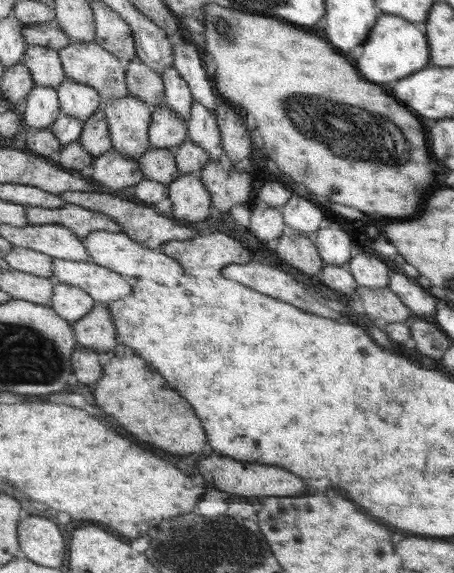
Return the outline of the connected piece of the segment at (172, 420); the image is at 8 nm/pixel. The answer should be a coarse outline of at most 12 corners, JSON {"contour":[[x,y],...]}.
{"contour":[[112,357],[95,403],[133,439],[203,453],[191,405],[141,357]]}

